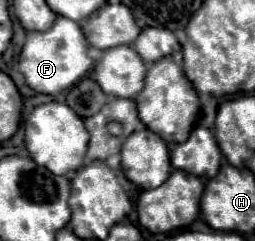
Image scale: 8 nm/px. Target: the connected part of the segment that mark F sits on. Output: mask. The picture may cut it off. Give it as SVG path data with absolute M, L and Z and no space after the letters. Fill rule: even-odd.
M58 16L54 26L46 32L28 32L26 44L20 52L20 72L26 78L26 84L42 94L58 94L74 86L90 68L92 60L86 54L88 42L74 20Z

